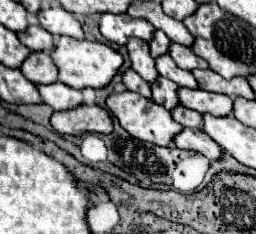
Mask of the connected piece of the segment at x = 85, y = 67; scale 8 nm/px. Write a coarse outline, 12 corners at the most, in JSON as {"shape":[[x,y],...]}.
{"shape":[[61,36],[59,82],[105,88],[123,64],[113,48]]}

